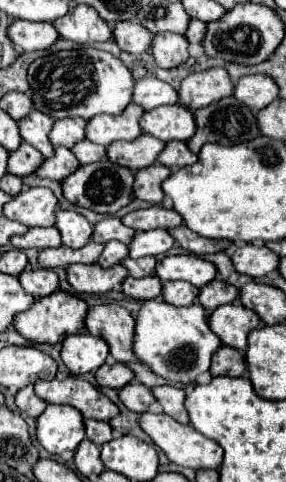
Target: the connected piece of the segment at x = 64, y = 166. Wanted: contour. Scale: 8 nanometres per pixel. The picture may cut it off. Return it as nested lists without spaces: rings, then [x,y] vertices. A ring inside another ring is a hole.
[[[57,147],[55,153],[53,153],[53,157],[45,159],[45,161],[37,167],[35,175],[45,177],[45,179],[57,179],[57,181],[61,181],[61,179],[65,179],[69,173],[73,173],[77,167],[79,167],[79,161],[77,161],[77,157],[73,157],[71,149],[67,149],[67,147]]]

